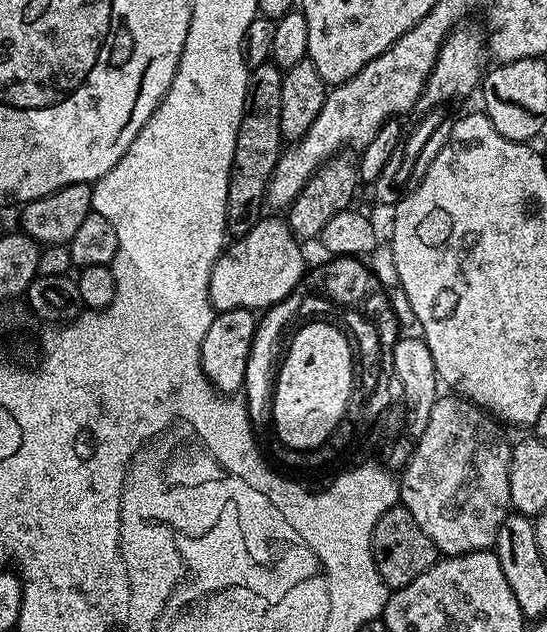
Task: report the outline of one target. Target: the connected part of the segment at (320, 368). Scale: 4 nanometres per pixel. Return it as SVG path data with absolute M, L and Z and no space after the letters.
M325 319L303 324L289 338L287 353L276 369L272 398L272 429L275 429L276 437L287 447L298 450L312 449L324 443L333 428L346 417L350 394L354 390L354 360L342 330Z

